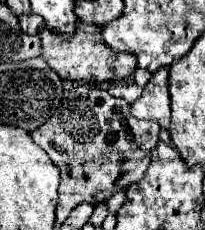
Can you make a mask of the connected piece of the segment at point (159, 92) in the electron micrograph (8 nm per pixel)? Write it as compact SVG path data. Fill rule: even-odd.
M160 68L144 86L142 96L130 104L136 118L156 120L162 128L170 126L170 96L168 96L168 68Z

